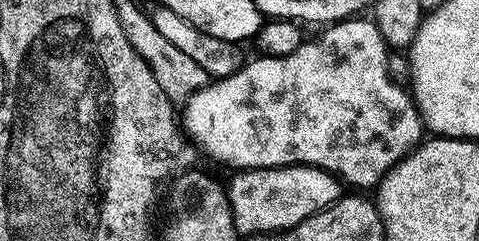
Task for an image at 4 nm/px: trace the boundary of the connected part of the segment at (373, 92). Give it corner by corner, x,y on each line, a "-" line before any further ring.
353,17
339,23
333,23
325,30
328,32
321,39
316,39
313,43
312,40
306,41
302,45
302,49
298,49
298,53
294,53
285,59
257,58
257,63
249,62
243,71
238,72
235,79
225,79
219,85
209,85
205,91
198,92
186,107
188,119
192,122
190,135
195,146
200,149
205,147
216,159
249,159
252,162
249,164
259,164
264,169
269,167
317,167
323,171
329,171
347,186
349,183
352,189
360,189
356,187
379,188
380,182
403,159
408,158
417,147
425,142
426,124
423,116
420,115
420,108
417,107
415,98
407,90
404,92
396,84
395,77
392,76
392,63
388,60
390,48
379,31
379,25
371,18
364,18
368,17

